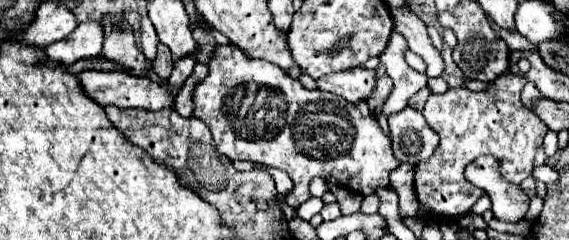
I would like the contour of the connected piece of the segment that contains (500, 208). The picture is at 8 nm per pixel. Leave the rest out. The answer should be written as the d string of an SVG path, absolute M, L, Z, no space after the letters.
M477 157L473 163L467 165L465 177L469 183L481 187L491 197L495 219L505 223L521 223L525 219L529 197L521 191L519 185L513 185L499 175L495 157Z

